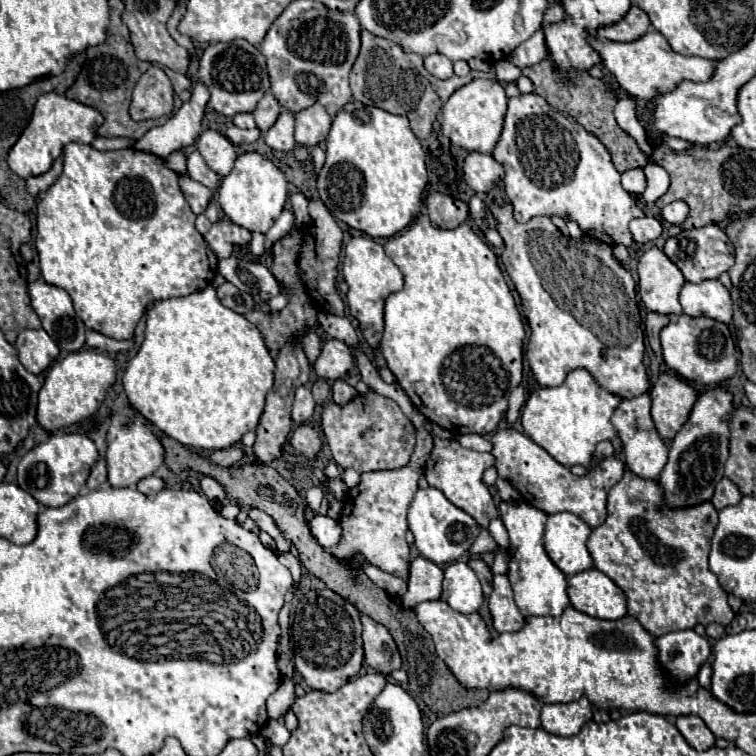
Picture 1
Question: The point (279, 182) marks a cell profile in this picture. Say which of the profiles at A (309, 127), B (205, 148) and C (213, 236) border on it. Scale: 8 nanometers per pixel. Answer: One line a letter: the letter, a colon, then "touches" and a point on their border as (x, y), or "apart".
A: apart
B: touches (233, 165)
C: touches (237, 224)

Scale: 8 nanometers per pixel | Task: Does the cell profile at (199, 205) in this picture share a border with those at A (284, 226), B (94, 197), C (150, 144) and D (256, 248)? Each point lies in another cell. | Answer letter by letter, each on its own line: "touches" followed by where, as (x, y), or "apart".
A: apart
B: touches (185, 196)
C: apart
D: apart

